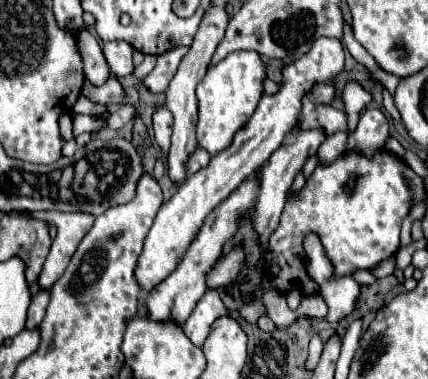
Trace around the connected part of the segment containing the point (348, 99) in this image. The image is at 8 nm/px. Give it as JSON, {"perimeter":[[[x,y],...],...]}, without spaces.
{"perimeter":[[[352,82],[352,84],[346,84],[342,92],[342,100],[348,112],[348,132],[354,132],[358,126],[358,114],[370,102],[370,94],[360,84]]]}

